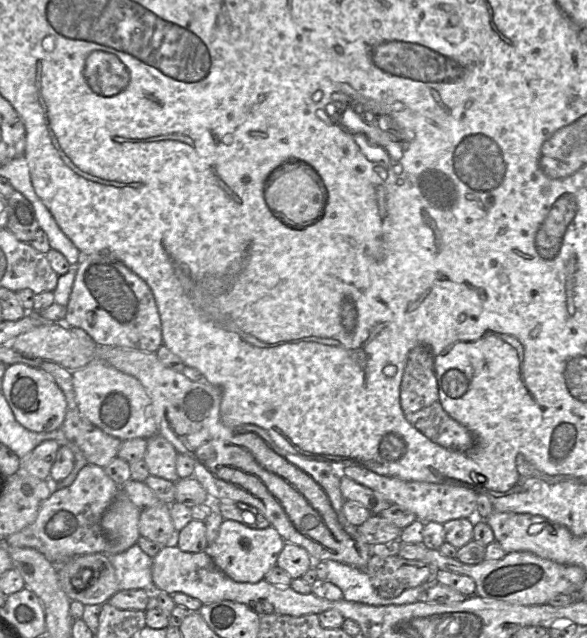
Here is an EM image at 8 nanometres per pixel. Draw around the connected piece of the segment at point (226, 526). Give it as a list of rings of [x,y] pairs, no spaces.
[[[223,520],[215,541],[205,552],[215,565],[236,582],[257,583],[276,566],[277,558],[285,541],[275,528],[252,529],[233,520]]]

